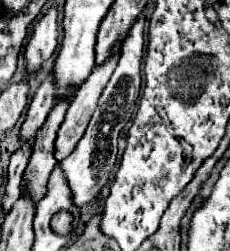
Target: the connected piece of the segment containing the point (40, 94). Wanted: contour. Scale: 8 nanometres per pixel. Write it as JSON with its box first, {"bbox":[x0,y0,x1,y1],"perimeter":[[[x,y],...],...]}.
{"bbox":[19,73,53,145],"perimeter":[[[49,73],[47,79],[43,81],[43,85],[39,85],[29,109],[27,109],[27,117],[21,125],[19,131],[19,145],[33,145],[35,143],[35,135],[41,129],[41,125],[45,123],[51,107],[53,107],[53,75]]]}

